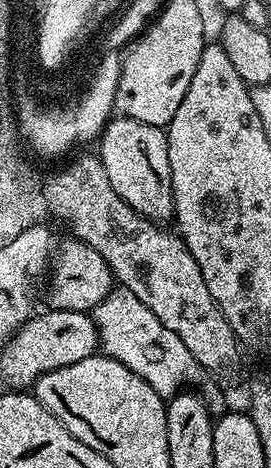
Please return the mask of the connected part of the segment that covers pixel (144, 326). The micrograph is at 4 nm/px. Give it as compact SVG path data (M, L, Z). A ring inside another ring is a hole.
M112 286L108 293L96 307L93 308L95 327L99 330L99 347L102 354L111 359L121 361L125 369L131 369L149 385L158 395L170 397L179 394L188 386L190 379L201 375L201 368L193 353L185 349L181 337L173 333L157 316L141 305L141 301L134 293L129 293L127 287Z

